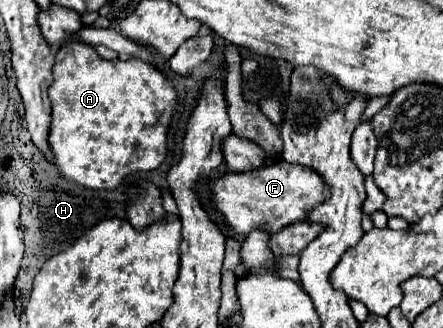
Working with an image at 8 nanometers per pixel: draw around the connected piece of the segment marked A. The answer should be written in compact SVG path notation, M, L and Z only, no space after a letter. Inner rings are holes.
M67 41L55 57L49 99L53 105L49 143L55 155L55 165L67 181L89 189L117 189L125 177L153 171L165 161L167 131L177 111L177 93L171 81L153 65L135 57L107 61L99 57L91 45Z

